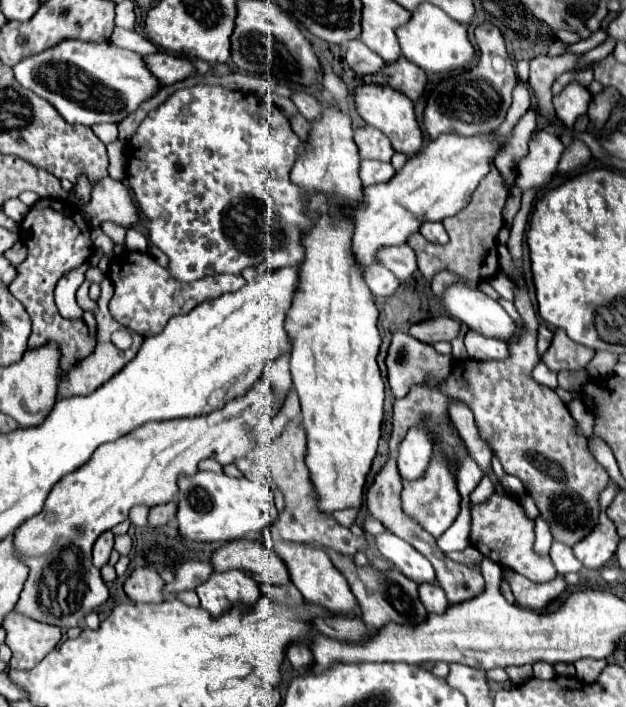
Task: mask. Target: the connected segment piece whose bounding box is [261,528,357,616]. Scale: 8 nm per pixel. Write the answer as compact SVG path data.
M271 528L263 530L263 546L269 552L275 552L275 556L283 558L287 572L289 572L289 580L293 586L297 586L297 590L303 594L305 600L321 604L325 608L329 608L335 614L349 614L355 616L357 614L357 600L353 596L353 592L349 590L349 584L345 580L345 576L333 566L331 558L325 554L325 550L317 550L313 546L307 544L295 544L295 542L283 542L277 540Z

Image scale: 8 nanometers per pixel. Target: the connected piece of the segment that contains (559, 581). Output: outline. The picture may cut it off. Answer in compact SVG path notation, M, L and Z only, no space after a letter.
M503 570L503 578L507 578L517 604L523 608L535 608L537 612L545 610L547 604L559 598L567 588L563 574L557 574L551 582L545 582L545 584L535 584L525 576L519 576L509 570Z

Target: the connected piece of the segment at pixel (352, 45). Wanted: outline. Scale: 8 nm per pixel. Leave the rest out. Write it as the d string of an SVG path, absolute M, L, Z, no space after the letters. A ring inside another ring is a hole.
M359 38L349 42L349 50L347 50L347 64L359 74L375 74L377 70L381 70L385 66L383 58L379 58L373 50L369 50Z

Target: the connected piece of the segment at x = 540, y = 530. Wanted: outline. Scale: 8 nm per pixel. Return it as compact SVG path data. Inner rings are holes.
M539 516L537 520L535 520L535 552L539 552L539 554L549 554L549 548L551 548L551 532L549 532L549 528L547 528L547 522Z

